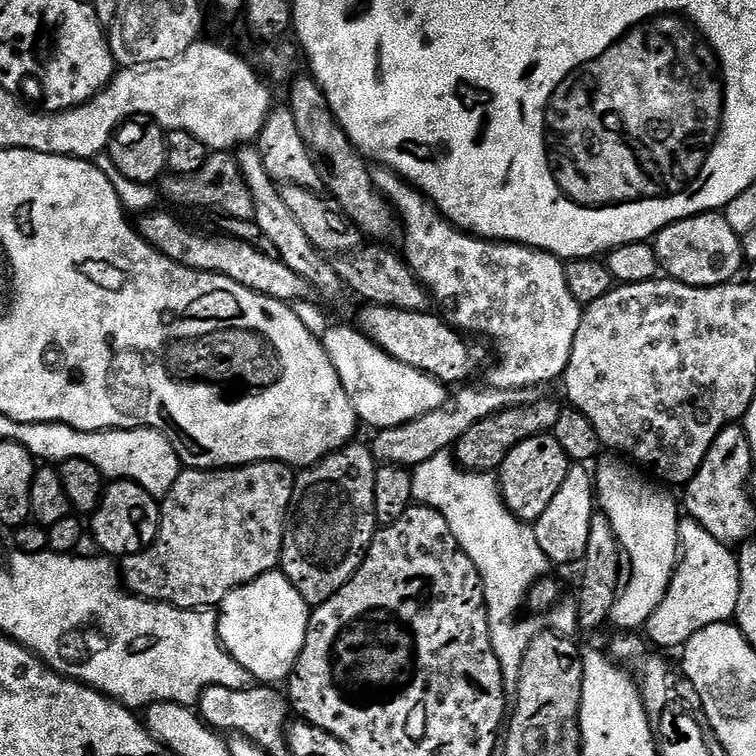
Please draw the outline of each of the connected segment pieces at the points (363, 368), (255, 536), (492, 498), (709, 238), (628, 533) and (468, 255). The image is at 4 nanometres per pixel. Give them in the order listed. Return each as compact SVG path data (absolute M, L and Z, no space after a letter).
M334 324L320 341L350 400L350 406L356 412L357 421L361 425L369 424L372 430L397 428L414 418L422 418L422 414L442 408L450 399L449 389L445 385L439 384L425 372L390 358L359 330Z
M263 460L257 464L242 464L239 468L217 468L209 470L206 468L184 468L180 477L174 482L174 486L162 498L160 504L160 529L149 548L143 548L138 554L123 557L118 572L122 577L122 583L133 596L142 600L152 600L156 604L170 604L174 608L191 608L193 610L212 610L221 604L238 586L254 582L267 572L277 571L282 554L282 542L284 541L284 523L288 517L288 507L294 494L297 473L289 465L277 460Z
M448 452L434 454L434 458L422 462L412 472L412 498L416 504L426 504L446 518L452 537L478 570L488 607L492 649L504 671L505 685L515 686L520 681L528 641L538 632L532 624L516 624L516 615L520 607L525 607L533 584L550 571L548 559L537 546L535 531L508 513L495 475L465 472Z
M719 211L704 212L700 216L691 216L685 220L674 222L666 226L654 237L656 256L660 260L660 267L671 279L681 280L683 284L689 284L695 288L717 288L720 284L726 284L737 279L745 267L744 249L741 237L733 231L726 218Z
M604 460L597 466L596 472L594 468L594 492L598 497L599 511L610 522L616 541L620 543L627 567L628 564L632 567L629 572L627 569L626 579L619 589L610 624L621 633L632 634L647 625L654 610L658 610L658 606L666 598L678 563L681 525L679 516L682 516L682 512L677 501L675 504L666 493L659 492L651 484L651 479L643 480L639 476L641 473L631 463L623 463Z
M418 191L411 193L412 197L405 202L404 208L408 213L405 214L404 220L408 223L408 233L404 236L404 252L402 251L403 259L411 268L413 275L420 281L428 290L429 297L434 301L440 309L439 315L443 317L447 323L461 333L469 334L473 332L476 336L485 336L490 343L496 347L496 365L492 369L489 367L487 387L500 388L502 390L510 390L516 388L535 389L536 384L548 384L551 380L559 381L564 375L564 371L568 369L570 362L570 350L574 346L574 334L578 334L578 326L582 315L582 305L576 301L574 296L570 294L569 287L566 286L566 276L564 274L564 264L559 256L551 256L548 252L541 252L538 248L526 248L522 244L510 244L507 242L493 242L485 240L478 236L473 236L451 224L436 211L435 207L430 203L427 196Z

